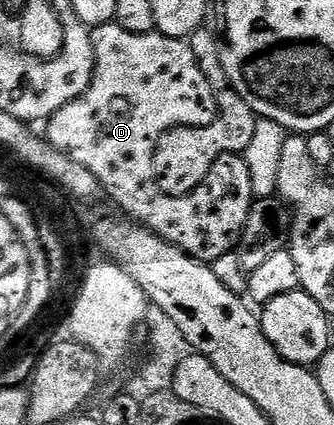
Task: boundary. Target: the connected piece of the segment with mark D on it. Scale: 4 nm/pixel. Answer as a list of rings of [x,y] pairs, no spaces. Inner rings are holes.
[[[115,22],[111,24],[103,24],[97,28],[91,29],[92,49],[94,50],[94,70],[92,71],[92,81],[87,90],[76,100],[71,100],[66,106],[62,106],[62,110],[58,110],[53,114],[51,120],[47,121],[46,139],[58,149],[62,154],[66,154],[70,158],[74,158],[74,162],[78,162],[78,166],[86,166],[86,170],[90,170],[90,174],[94,174],[94,178],[98,178],[101,189],[105,193],[112,195],[112,200],[121,208],[123,215],[127,219],[140,224],[143,228],[149,228],[158,238],[162,238],[166,242],[170,242],[176,248],[181,248],[188,256],[194,257],[196,260],[211,262],[222,258],[222,254],[233,251],[240,241],[240,233],[246,226],[247,215],[250,214],[254,197],[252,195],[252,183],[250,182],[250,170],[246,166],[243,155],[231,152],[222,158],[218,158],[218,162],[214,162],[214,166],[210,170],[210,174],[202,181],[199,186],[189,196],[168,196],[156,185],[154,178],[154,154],[156,153],[156,144],[171,128],[204,128],[210,122],[216,120],[218,111],[216,99],[212,93],[210,82],[206,78],[206,74],[202,74],[200,63],[194,58],[194,50],[191,43],[187,39],[177,38],[174,36],[164,36],[161,32],[151,32],[150,34],[130,34],[130,30],[122,30],[122,26],[118,26]]]

